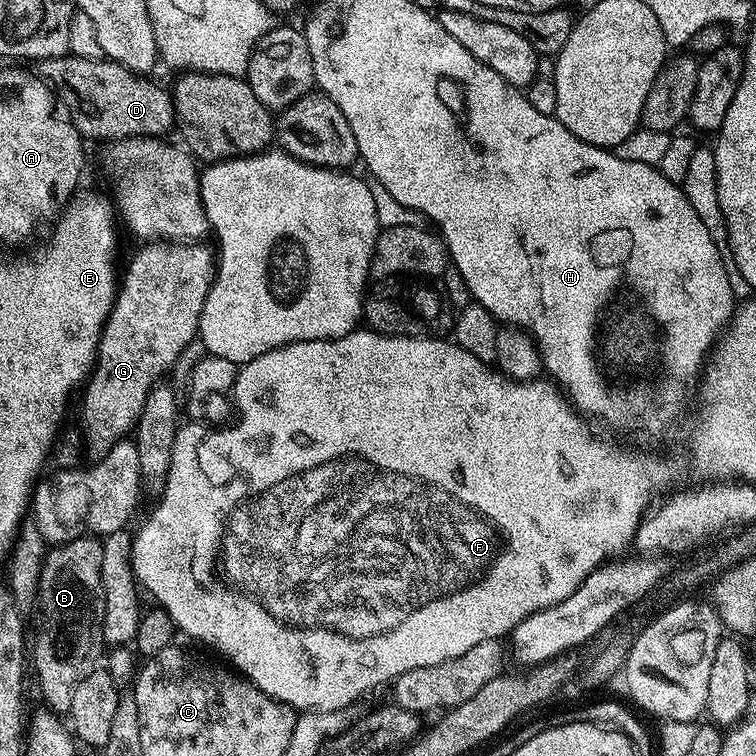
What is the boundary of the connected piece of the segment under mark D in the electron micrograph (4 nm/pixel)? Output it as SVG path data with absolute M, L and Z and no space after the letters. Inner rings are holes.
M71 54L41 60L38 68L40 79L50 85L67 119L80 131L85 141L111 142L125 140L128 136L160 138L168 134L164 132L171 128L173 131L176 111L172 93L167 87L163 88L162 85L148 80L152 78L147 75L131 72L107 58L91 60Z

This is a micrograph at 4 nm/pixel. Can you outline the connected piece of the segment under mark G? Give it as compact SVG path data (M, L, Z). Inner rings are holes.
M148 242L137 250L128 266L128 273L123 273L122 283L119 285L116 293L116 300L112 304L112 312L108 316L107 322L104 323L104 332L100 335L100 347L96 349L96 363L93 364L91 373L83 385L84 401L78 404L78 412L96 412L96 416L112 416L112 412L124 412L124 430L131 433L135 429L138 418L142 414L142 406L146 406L146 398L155 384L161 383L162 378L167 372L171 373L176 367L178 358L182 350L186 350L188 343L197 339L200 331L200 313L206 306L206 298L212 289L212 281L216 278L217 257L213 249L207 248L204 242Z

